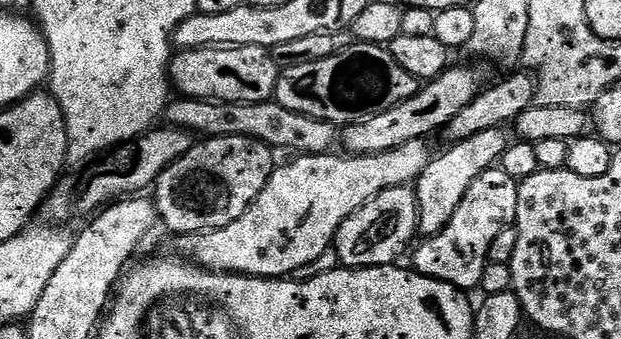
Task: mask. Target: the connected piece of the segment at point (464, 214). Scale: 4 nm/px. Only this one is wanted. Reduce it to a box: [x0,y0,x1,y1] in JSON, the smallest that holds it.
[413,168,518,292]

